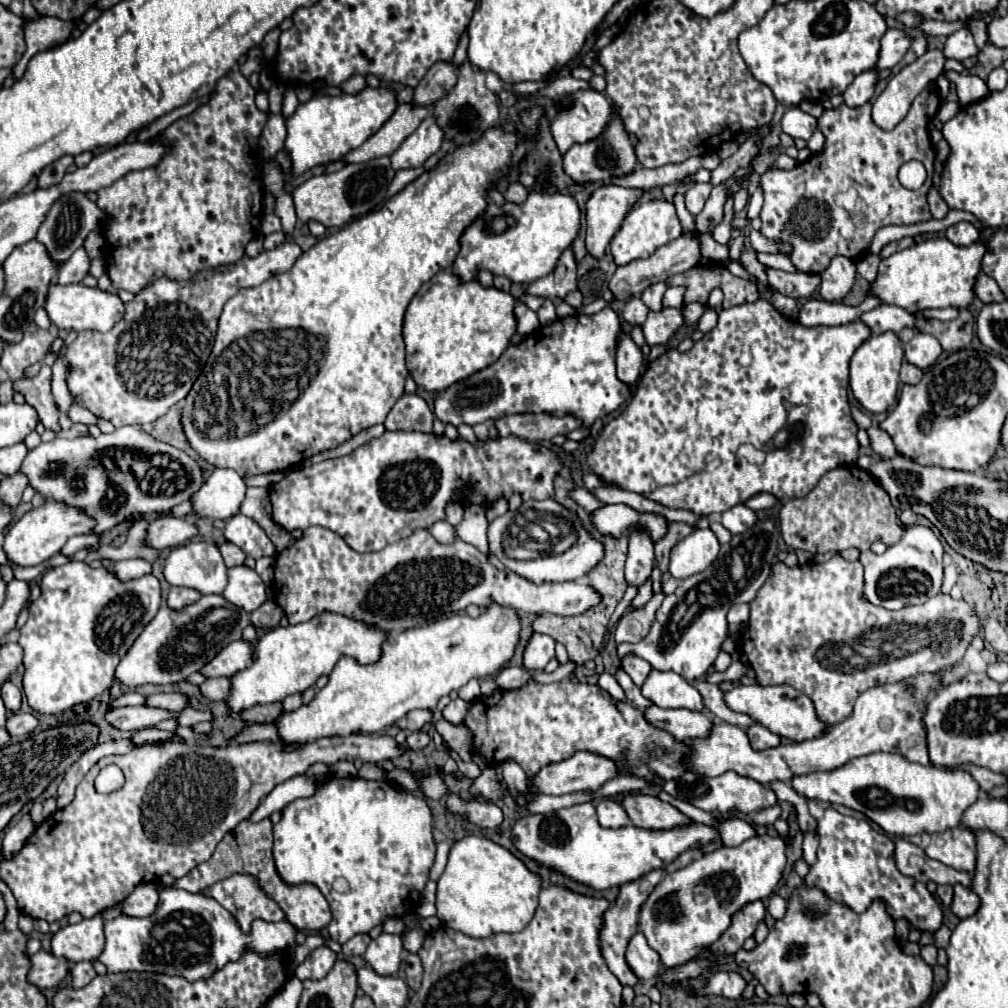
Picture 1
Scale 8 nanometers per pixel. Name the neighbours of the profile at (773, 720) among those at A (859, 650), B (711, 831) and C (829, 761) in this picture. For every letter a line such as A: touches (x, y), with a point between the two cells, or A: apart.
A: touches (803, 694)
B: apart
C: touches (813, 738)

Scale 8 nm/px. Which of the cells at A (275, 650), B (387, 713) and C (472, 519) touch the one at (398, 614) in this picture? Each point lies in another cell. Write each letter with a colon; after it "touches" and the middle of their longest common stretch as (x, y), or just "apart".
A: touches (347, 616)
B: touches (427, 623)
C: touches (473, 546)

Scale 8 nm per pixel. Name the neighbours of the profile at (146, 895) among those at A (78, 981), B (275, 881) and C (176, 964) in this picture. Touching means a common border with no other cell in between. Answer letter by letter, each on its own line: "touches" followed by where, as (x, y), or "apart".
A: apart
B: touches (154, 887)
C: touches (144, 916)

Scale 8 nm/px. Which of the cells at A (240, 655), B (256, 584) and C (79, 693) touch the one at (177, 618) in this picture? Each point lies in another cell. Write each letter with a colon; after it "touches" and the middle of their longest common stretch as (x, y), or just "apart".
A: touches (219, 652)
B: touches (234, 604)
C: touches (136, 638)

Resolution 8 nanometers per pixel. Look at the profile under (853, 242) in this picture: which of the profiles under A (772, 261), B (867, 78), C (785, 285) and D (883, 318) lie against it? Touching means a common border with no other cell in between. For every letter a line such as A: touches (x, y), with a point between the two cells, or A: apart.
A: touches (792, 263)
B: touches (859, 105)
C: touches (808, 272)
D: apart

